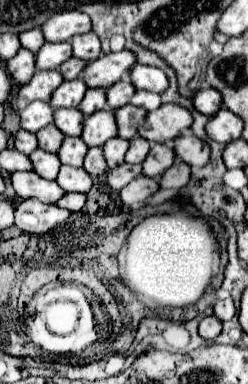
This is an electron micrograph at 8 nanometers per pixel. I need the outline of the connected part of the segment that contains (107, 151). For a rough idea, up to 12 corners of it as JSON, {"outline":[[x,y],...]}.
{"outline":[[117,137],[103,145],[109,167],[125,161],[129,141]]}

